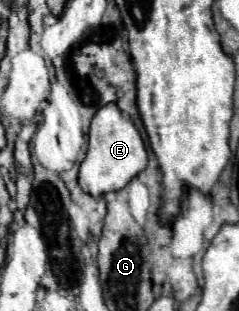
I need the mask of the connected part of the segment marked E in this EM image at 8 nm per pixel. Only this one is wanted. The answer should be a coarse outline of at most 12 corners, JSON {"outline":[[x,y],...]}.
{"outline":[[108,103],[94,115],[78,175],[94,197],[146,169],[144,141]]}

